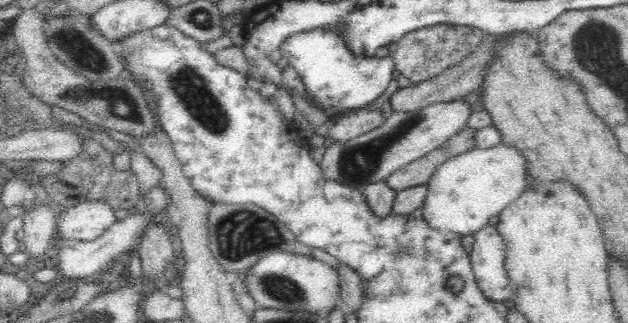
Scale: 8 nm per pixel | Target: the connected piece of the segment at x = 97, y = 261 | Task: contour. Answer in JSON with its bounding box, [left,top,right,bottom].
[57,184,170,281]

